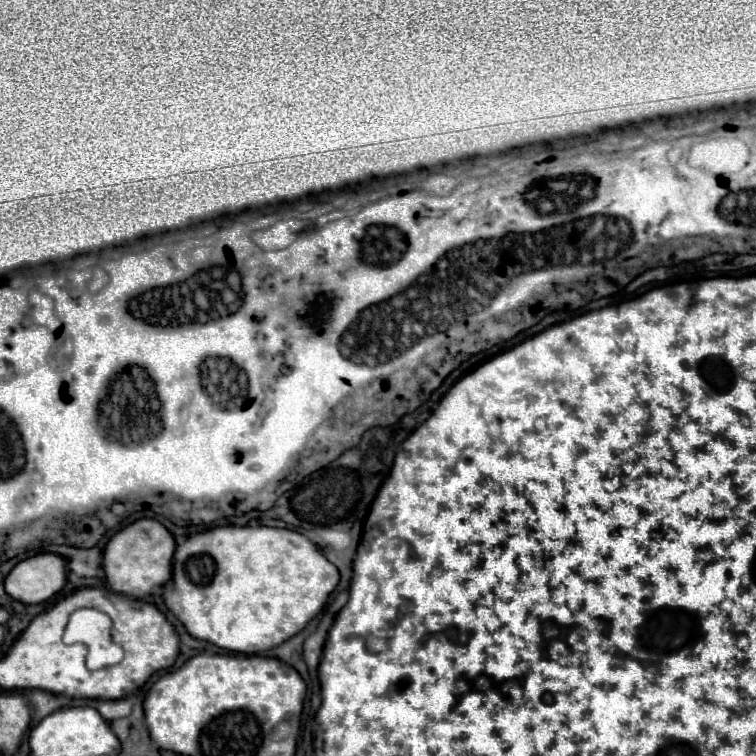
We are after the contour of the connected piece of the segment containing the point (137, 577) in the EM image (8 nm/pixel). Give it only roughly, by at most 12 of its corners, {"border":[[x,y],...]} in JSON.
{"border":[[154,518],[102,556],[112,592],[144,598],[172,574],[174,538]]}

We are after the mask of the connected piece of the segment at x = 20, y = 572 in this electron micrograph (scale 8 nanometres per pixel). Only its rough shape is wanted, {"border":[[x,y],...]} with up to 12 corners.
{"border":[[56,554],[18,562],[4,580],[24,604],[62,590],[66,562]]}

